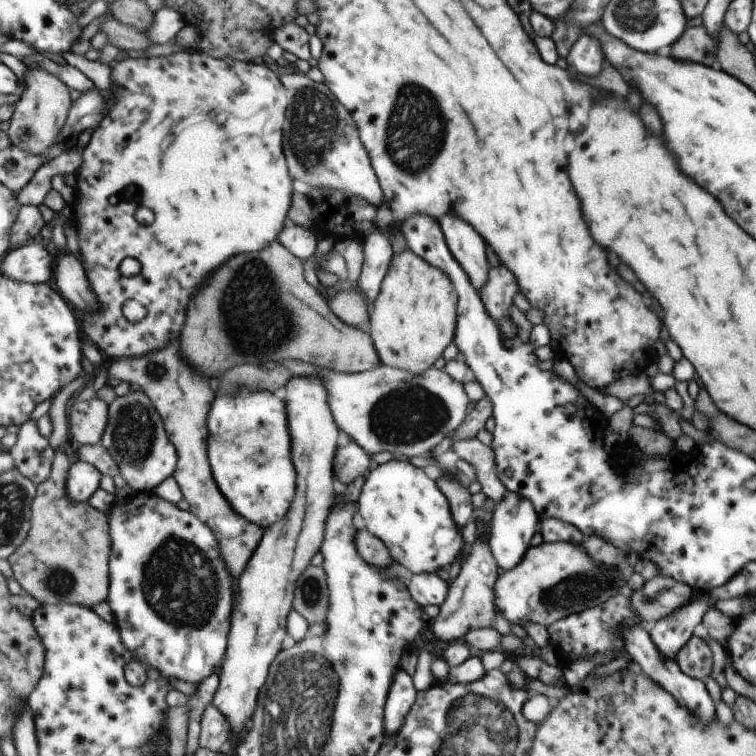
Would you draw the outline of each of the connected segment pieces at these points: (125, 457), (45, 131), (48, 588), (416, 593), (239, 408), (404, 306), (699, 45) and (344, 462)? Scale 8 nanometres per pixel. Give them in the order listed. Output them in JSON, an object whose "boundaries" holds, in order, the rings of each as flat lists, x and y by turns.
{"boundaries":[[[131,387,129,393,111,402,108,427,102,443,109,448,111,456,120,462,121,475,127,483,128,492,151,492,163,480,176,474,179,452,168,435,156,405,142,389]],[[27,66,27,76,23,86,25,89,19,98,19,102,14,105,14,112,9,120,9,130,7,135,11,144,22,147,31,154,41,154,45,156,53,144,57,143,61,132,66,130,65,123,68,122,69,112,72,111,73,98,69,96,69,87,61,78,55,74,47,72,45,68,31,68]],[[57,451,51,476,38,485,37,498,31,508,31,532,21,548,8,558,12,576,24,592,41,602,41,605,81,604,93,608,109,596,109,560,113,552,113,538,108,514,97,510,90,502,73,502,68,495,68,474,72,463,64,452]],[[435,573,414,574,406,584,409,596,423,608,429,605,439,606,446,597,448,584]],[[265,390,246,392,237,398,216,396,207,424,213,474,229,504,259,528,266,529,279,522,289,510,296,487,283,400]],[[405,248,393,254,388,272,380,284,380,294,368,311,368,334,381,365,413,375,427,371,441,356,456,332,455,293,449,276]],[[702,24,685,28,684,34,673,43,670,56,675,60,689,60,697,64,714,66,716,60,715,40,705,32]],[[350,439,344,446,336,448,332,467,335,469,336,485,343,488,355,478,365,476,372,469,373,462,369,454]]]}

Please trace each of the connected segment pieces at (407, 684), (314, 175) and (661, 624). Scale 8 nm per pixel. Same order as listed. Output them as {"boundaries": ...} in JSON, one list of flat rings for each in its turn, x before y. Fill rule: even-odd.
{"boundaries":[[[397,668,393,672,391,686,385,696,385,708,383,708,383,728,385,728,387,738,399,730,405,715,414,703,415,694,411,676]],[[305,73,281,74,279,80,288,98,281,144,289,174,310,187,339,190,363,198,377,208,383,199,382,192,348,109,333,96,328,85,312,81]],[[695,596,671,614,656,620,648,634,653,646,659,648,657,652,661,652,667,660,674,660,675,654,692,637,693,629,701,622,705,612,712,607,711,598]]]}

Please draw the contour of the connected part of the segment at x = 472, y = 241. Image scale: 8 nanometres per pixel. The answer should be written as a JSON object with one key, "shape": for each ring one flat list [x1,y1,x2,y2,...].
{"shape":[[445,215,437,219,445,244,452,253,453,260,464,269,473,288,481,290,488,283,485,244,481,235,460,216]]}

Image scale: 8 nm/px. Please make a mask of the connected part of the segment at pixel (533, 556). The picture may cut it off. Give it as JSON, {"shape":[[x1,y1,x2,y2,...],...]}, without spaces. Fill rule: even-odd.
{"shape":[[542,542,537,546,529,546,515,566,499,573,493,587,493,604,496,612,501,614,509,624,541,624,545,627,556,620,564,619,573,613,580,613,593,608,617,593,625,590,626,581,621,570,615,566,597,564,583,546,571,542]]}

